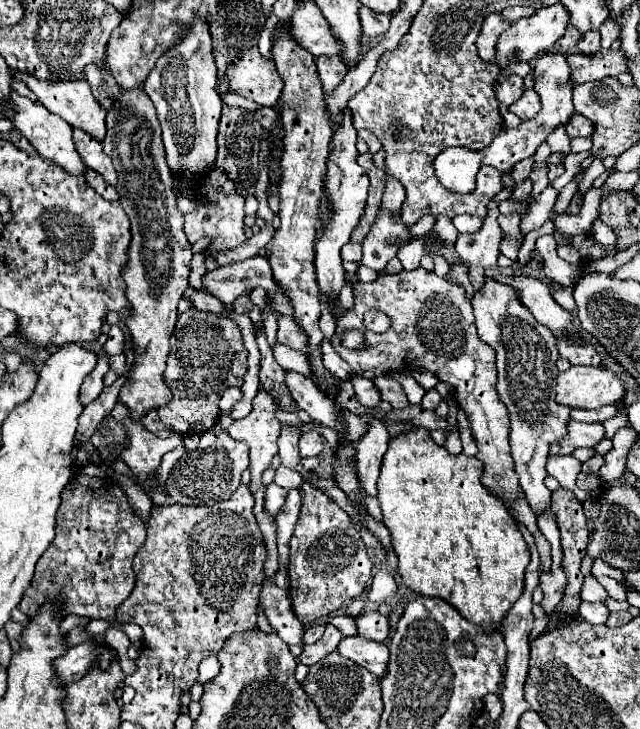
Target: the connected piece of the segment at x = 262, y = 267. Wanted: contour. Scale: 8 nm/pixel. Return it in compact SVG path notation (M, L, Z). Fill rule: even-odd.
M254 256L244 262L220 266L214 272L206 272L204 286L208 294L216 296L224 304L232 304L244 290L262 286L266 292L278 292L270 262L264 256Z

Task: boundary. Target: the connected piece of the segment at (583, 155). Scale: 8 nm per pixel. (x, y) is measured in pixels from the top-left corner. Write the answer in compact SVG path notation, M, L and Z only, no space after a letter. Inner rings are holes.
M591 150L584 151L578 154L570 153L566 157L566 161L564 163L564 174L562 174L562 178L556 178L554 182L552 182L552 186L556 188L556 190L560 190L562 186L566 186L570 180L572 180L572 176L578 172L578 166L582 164L587 157L591 156Z

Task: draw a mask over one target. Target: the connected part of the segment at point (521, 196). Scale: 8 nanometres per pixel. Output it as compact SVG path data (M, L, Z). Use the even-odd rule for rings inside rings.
M530 180L518 182L518 184L516 184L516 188L514 188L514 192L512 192L512 196L510 196L510 200L524 202L524 200L530 196L530 192L532 192L532 182L530 182Z

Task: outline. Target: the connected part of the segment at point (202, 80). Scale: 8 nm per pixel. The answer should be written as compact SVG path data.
M202 18L190 22L190 34L186 34L178 46L172 46L172 50L166 50L162 58L158 58L154 70L150 70L144 82L144 92L154 102L158 120L162 124L168 166L176 176L180 176L176 190L192 202L204 202L198 184L210 170L214 170L216 134L222 110L216 84L218 78L212 56L212 40L208 22L202 22Z

